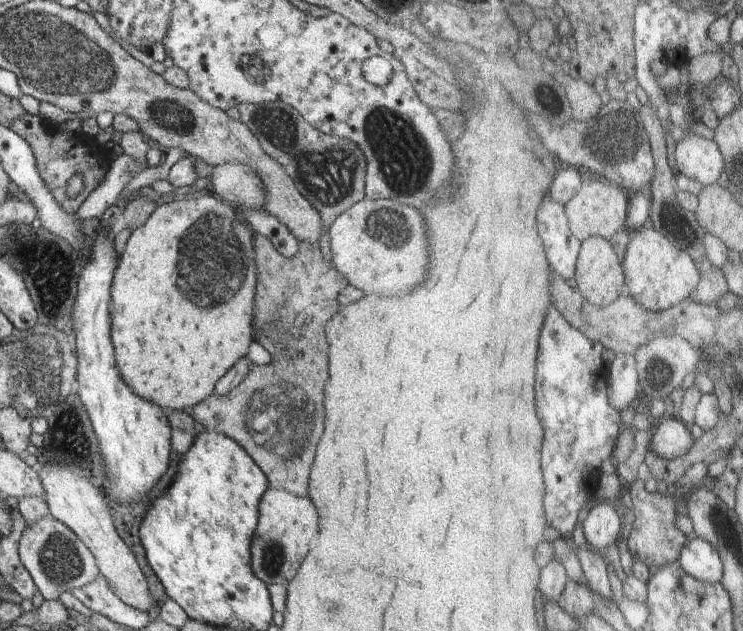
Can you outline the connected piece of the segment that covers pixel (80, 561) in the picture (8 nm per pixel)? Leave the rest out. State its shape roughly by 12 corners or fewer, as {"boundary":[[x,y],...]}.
{"boundary":[[53,516],[27,524],[19,557],[45,600],[100,574]]}

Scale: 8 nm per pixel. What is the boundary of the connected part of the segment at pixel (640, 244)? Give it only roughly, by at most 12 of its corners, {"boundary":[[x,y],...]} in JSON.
{"boundary":[[633,233],[630,294],[667,311],[702,282],[699,258],[666,233]]}

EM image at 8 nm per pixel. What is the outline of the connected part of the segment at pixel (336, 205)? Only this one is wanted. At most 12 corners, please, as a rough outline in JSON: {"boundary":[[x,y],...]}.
{"boundary":[[241,103],[241,121],[319,211],[326,232],[366,199],[367,160],[286,103]]}

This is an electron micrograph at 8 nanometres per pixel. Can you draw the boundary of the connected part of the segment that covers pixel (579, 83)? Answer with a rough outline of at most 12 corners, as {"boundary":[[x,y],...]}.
{"boundary":[[566,80],[573,118],[595,119],[604,98],[590,82]]}

